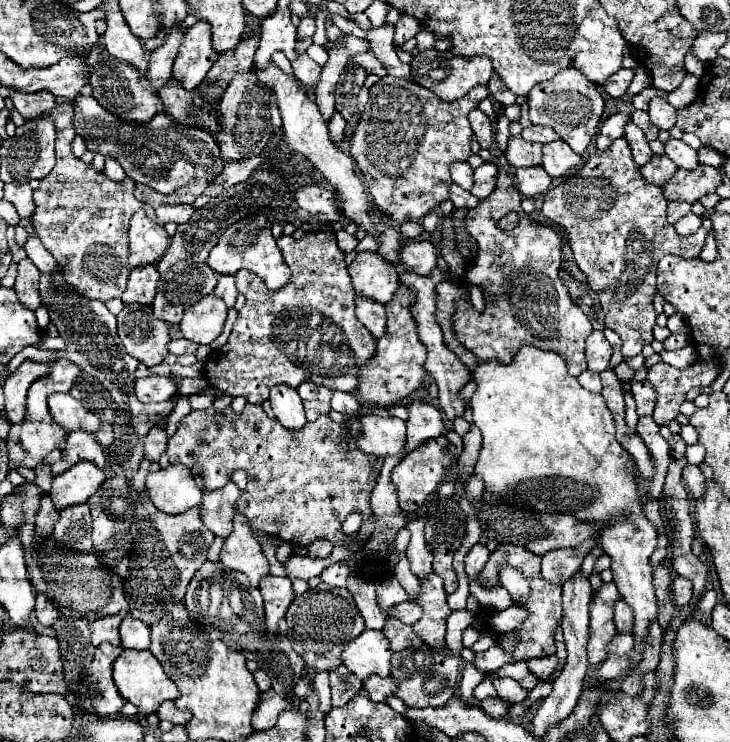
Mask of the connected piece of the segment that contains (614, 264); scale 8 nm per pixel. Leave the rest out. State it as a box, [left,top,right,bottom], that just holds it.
[541,138,707,358]

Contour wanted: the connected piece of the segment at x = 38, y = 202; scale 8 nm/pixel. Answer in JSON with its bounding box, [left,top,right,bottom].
[29,104,141,302]

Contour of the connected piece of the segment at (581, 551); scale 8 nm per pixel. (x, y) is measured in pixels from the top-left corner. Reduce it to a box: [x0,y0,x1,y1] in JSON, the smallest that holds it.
[541,540,597,585]

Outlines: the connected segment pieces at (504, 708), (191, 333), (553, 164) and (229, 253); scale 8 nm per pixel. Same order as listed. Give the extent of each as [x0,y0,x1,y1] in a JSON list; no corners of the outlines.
[[481,698,509,718],[179,294,227,344],[543,140,583,178],[207,214,291,290]]

